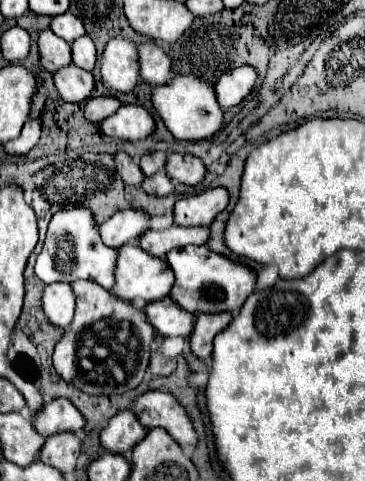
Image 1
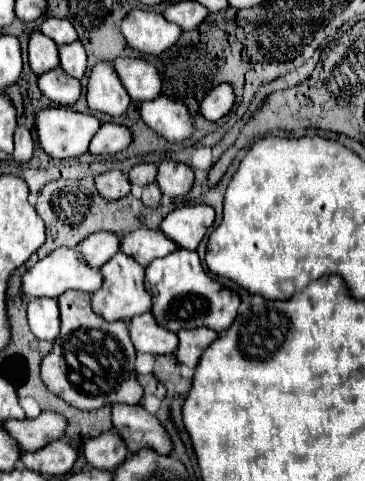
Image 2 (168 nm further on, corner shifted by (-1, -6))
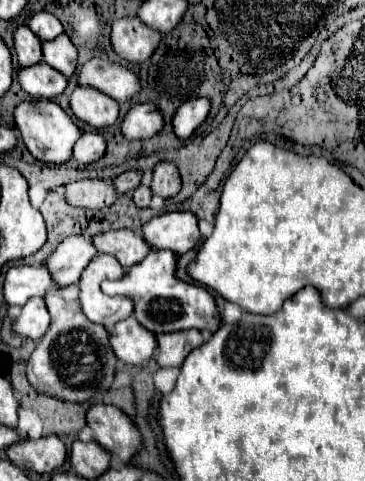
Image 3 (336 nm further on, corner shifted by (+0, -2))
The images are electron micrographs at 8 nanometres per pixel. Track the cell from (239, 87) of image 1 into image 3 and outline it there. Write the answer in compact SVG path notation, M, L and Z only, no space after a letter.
M196 98L184 102L172 116L172 130L178 138L190 138L194 130L206 120L210 110L210 100L206 98Z

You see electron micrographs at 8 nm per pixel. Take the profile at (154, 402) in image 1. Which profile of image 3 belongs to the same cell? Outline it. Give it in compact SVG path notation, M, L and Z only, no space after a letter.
M92 404L86 412L86 424L94 432L94 442L124 464L128 464L142 446L138 428L116 406Z

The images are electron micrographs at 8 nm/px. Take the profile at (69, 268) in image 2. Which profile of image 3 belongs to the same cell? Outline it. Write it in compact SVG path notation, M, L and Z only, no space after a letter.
M12 266L4 276L4 302L24 306L28 298L44 296L52 288L52 276L44 266Z

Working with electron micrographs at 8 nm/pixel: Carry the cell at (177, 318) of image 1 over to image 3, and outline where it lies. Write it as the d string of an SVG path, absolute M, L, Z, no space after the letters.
M130 316L114 326L110 332L110 346L118 360L130 366L140 366L152 358L156 350L156 336L152 336L152 332L144 332L144 328L136 324L136 318Z

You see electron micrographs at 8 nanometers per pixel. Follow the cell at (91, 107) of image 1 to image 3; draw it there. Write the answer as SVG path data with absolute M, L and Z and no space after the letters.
M28 100L20 102L14 110L14 122L20 130L22 142L28 148L28 152L46 164L64 164L72 156L72 146L80 138L78 126L72 122L72 118L52 100Z

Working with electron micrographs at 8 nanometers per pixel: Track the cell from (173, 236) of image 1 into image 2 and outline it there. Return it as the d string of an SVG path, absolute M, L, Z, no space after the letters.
M139 228L137 232L129 232L123 236L121 250L133 256L141 266L149 266L155 258L175 252L177 244L173 240L167 240L167 236L159 230Z

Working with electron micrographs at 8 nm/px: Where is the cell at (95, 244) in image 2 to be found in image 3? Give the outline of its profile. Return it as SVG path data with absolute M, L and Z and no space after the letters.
M70 236L66 238L44 262L50 276L54 278L54 284L58 288L70 286L80 280L80 272L88 266L88 262L96 256L96 248L92 248L92 242L82 236Z

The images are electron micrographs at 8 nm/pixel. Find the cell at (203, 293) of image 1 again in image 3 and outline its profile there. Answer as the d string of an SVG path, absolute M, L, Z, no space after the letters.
M150 250L148 256L140 264L134 264L120 280L106 280L102 290L108 296L130 298L134 302L134 318L152 334L180 332L188 328L216 330L220 326L220 316L216 314L214 296L198 284L180 282L174 276L174 270L176 254L168 250Z

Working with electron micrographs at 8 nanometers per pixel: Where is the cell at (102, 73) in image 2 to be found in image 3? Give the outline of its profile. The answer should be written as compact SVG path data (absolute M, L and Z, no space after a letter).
M76 86L70 94L72 114L96 130L104 130L118 120L118 104L110 96L92 92L92 88Z

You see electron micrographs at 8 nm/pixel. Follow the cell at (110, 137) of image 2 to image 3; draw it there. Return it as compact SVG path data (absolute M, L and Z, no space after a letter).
M84 132L78 142L74 144L74 150L72 150L72 158L80 164L92 164L96 160L102 158L106 150L106 142L102 138L102 134L98 132Z

